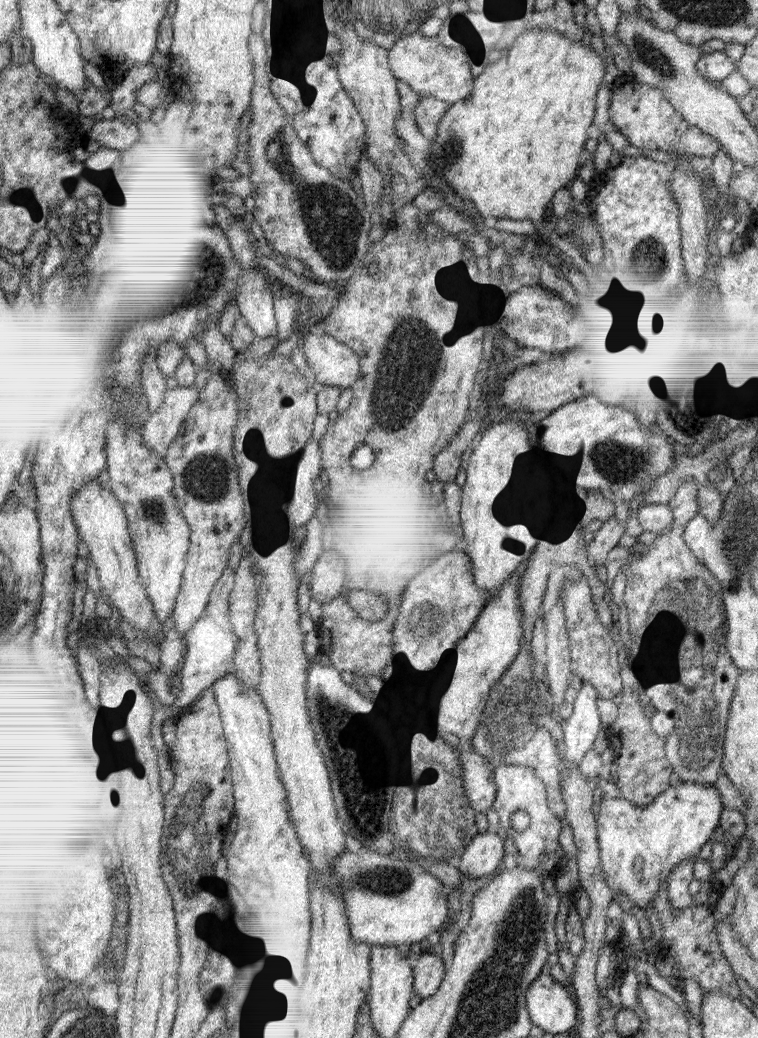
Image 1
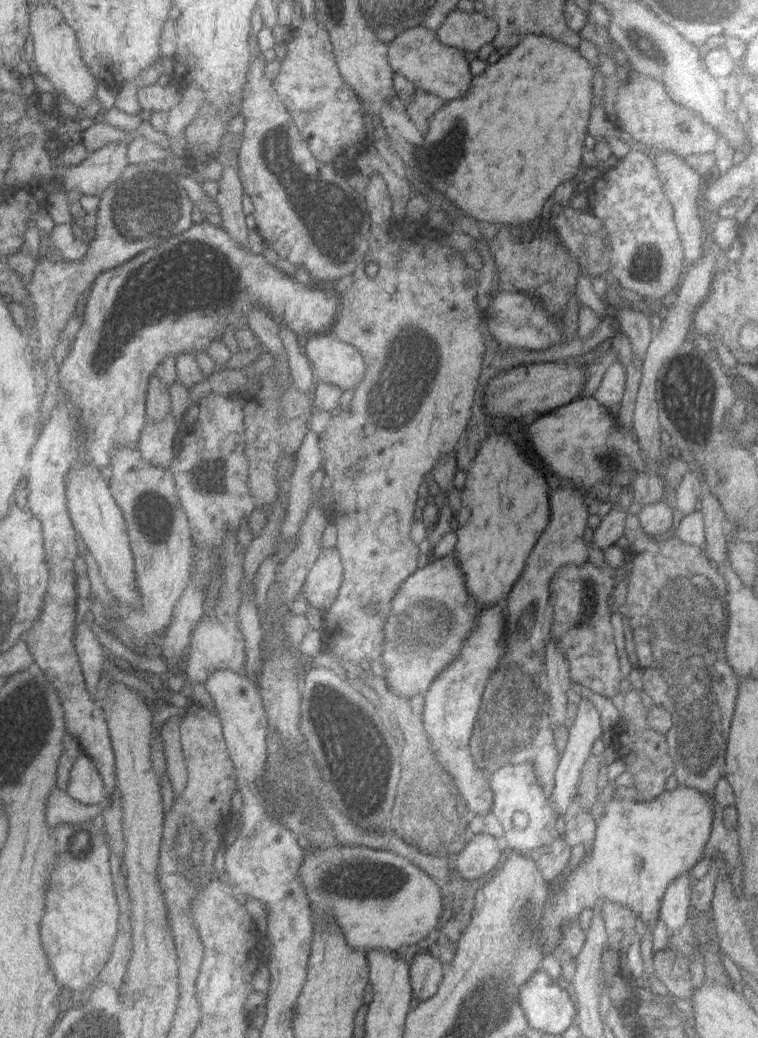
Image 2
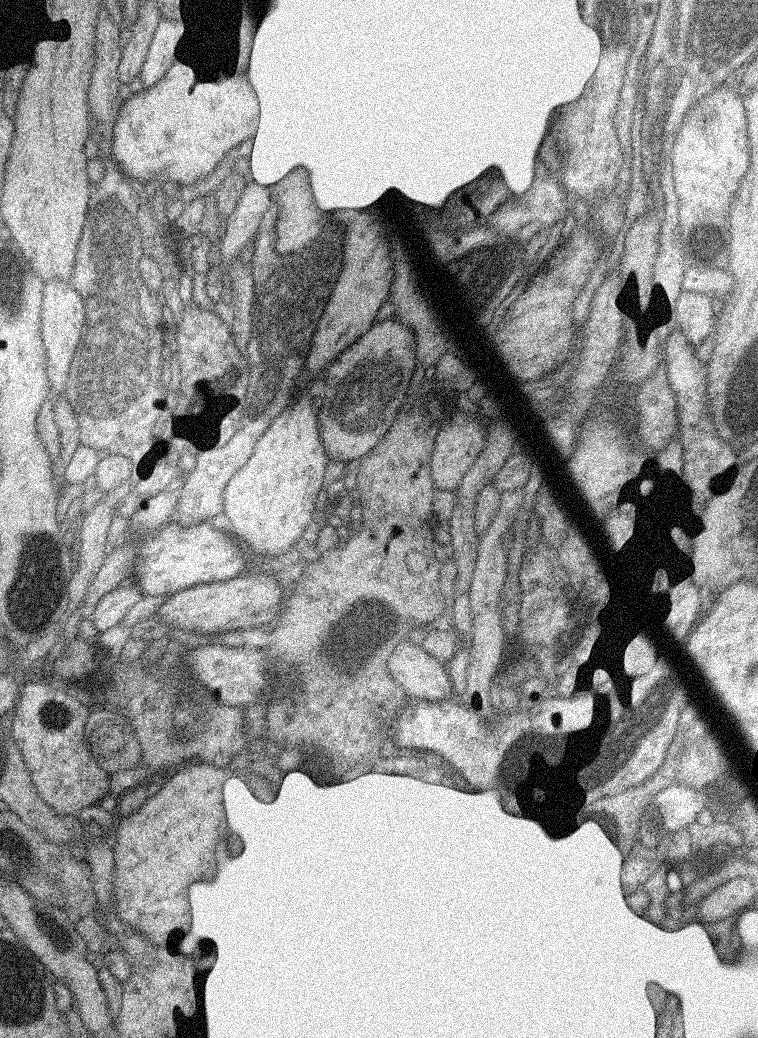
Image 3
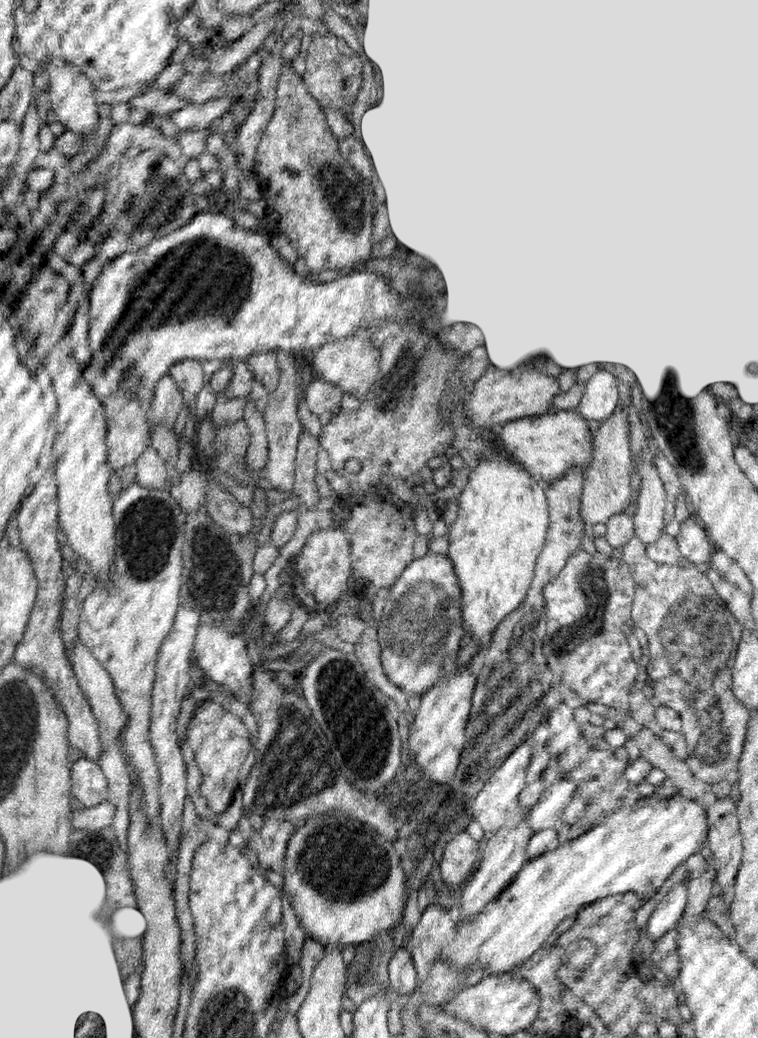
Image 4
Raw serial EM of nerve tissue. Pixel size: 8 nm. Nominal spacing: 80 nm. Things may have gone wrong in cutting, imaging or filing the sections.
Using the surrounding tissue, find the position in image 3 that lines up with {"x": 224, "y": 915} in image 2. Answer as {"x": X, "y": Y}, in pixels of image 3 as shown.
{"x": 582, "y": 149}

